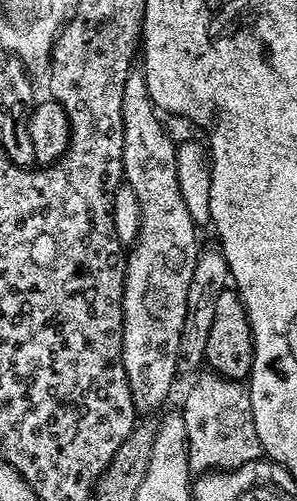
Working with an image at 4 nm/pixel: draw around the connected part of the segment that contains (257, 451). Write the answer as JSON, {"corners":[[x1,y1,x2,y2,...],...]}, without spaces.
{"corners":[[216,373,208,374,203,376,185,395,183,414,189,442,189,466,197,473,234,471,239,465,247,465,251,461,262,458,263,455,259,433,255,433,255,417,251,413,249,389,244,382,227,379]]}

